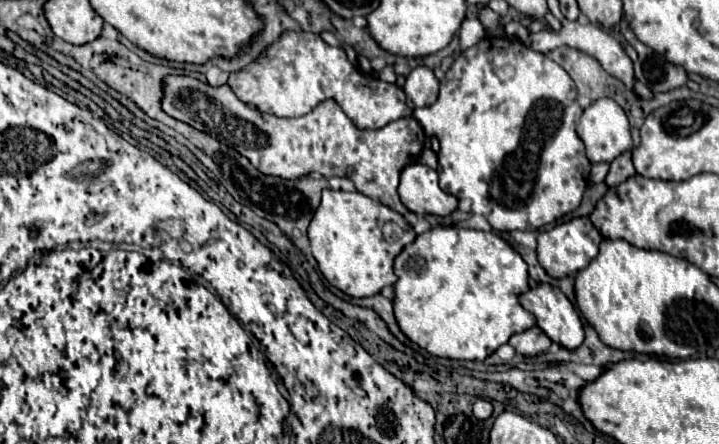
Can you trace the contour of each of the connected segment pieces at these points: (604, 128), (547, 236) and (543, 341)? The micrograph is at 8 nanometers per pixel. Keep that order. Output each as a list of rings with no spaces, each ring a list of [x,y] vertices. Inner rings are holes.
[[[595,100],[583,110],[577,136],[587,148],[589,162],[611,162],[619,154],[633,150],[629,120],[615,100]]]
[[[587,216],[581,218],[573,218],[565,224],[557,224],[549,230],[543,230],[537,234],[537,256],[539,256],[539,264],[545,268],[545,272],[551,278],[563,278],[563,276],[573,276],[579,270],[583,270],[595,256],[599,250],[603,236],[599,234],[599,230],[593,226],[593,222]]]
[[[533,326],[533,328],[525,330],[525,332],[513,334],[509,338],[509,344],[523,356],[537,356],[537,354],[545,352],[551,346],[551,340],[541,328]]]

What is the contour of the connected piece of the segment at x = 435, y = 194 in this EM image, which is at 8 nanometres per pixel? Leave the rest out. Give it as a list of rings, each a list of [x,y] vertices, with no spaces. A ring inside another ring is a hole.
[[[409,164],[401,170],[399,196],[401,202],[417,214],[447,216],[457,210],[457,198],[439,188],[439,176],[425,164]]]

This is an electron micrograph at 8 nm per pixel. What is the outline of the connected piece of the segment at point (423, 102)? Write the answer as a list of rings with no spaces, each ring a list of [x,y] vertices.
[[[417,66],[405,80],[403,86],[407,94],[407,104],[413,108],[431,106],[439,94],[439,80],[435,78],[433,70],[427,66]]]

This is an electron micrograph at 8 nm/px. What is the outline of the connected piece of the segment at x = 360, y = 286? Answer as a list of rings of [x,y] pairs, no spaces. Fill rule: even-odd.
[[[331,188],[323,190],[321,204],[313,214],[307,236],[321,274],[329,280],[329,284],[353,298],[375,296],[383,286],[395,284],[397,276],[393,274],[393,260],[411,240],[415,240],[413,228],[399,212],[379,204],[377,200],[371,200],[361,192],[343,192]],[[387,222],[397,222],[403,228],[403,236],[399,240],[387,242],[383,238],[381,228]]]

